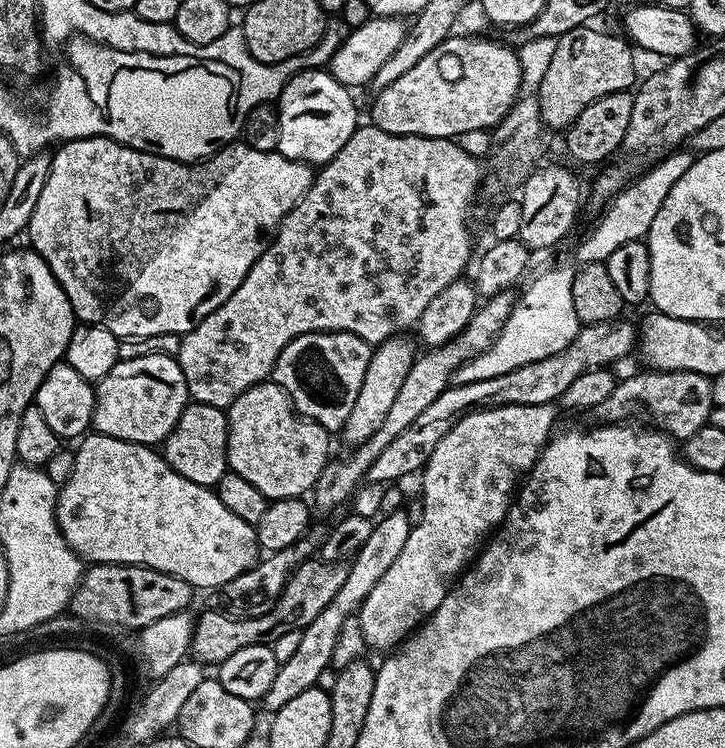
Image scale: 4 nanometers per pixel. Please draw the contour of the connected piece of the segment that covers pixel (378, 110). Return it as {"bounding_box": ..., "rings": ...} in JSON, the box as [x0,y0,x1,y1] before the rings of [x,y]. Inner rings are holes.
{"bounding_box":[371,34,521,138],"rings":[[[453,34],[442,41],[422,62],[411,70],[406,70],[398,82],[379,89],[372,104],[371,123],[386,130],[386,134],[399,136],[446,136],[464,138],[467,132],[480,132],[483,128],[492,130],[510,111],[511,106],[521,95],[520,60],[504,44],[496,40],[483,40],[480,36],[459,36]]]}

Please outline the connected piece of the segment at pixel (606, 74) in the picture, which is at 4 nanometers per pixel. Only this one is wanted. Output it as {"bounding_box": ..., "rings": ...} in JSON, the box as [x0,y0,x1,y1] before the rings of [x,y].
{"bounding_box":[538,26,637,130],"rings":[[[596,26],[575,28],[562,34],[550,50],[552,57],[544,68],[538,90],[541,118],[549,129],[567,130],[590,102],[598,102],[598,98],[606,98],[606,94],[627,92],[637,83],[633,45],[623,35],[611,36],[592,27]]]}

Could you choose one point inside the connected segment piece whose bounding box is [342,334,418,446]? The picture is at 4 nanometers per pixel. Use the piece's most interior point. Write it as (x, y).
(391, 360)

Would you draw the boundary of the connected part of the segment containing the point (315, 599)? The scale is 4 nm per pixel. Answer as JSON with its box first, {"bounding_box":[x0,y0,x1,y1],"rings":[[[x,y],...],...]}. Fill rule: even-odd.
{"bounding_box":[191,558,350,666],"rings":[[[313,558],[298,565],[292,577],[286,582],[282,594],[274,602],[274,606],[266,610],[266,614],[258,614],[258,618],[228,616],[219,610],[199,613],[194,626],[191,655],[197,656],[204,664],[218,666],[226,662],[230,654],[243,650],[245,646],[259,644],[270,646],[278,638],[282,638],[282,634],[301,631],[306,626],[310,626],[310,622],[314,622],[314,618],[318,618],[318,614],[322,614],[326,606],[330,606],[334,594],[338,594],[338,590],[342,590],[342,585],[346,583],[346,574],[350,574],[348,560],[329,562]]]}

